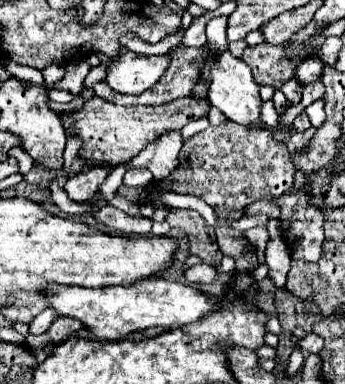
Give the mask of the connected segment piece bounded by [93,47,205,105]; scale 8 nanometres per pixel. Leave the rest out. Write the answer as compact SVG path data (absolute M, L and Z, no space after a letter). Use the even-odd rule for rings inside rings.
M177 47L177 49L171 49L167 55L169 55L169 67L165 69L165 73L157 81L157 85L153 85L149 91L143 91L143 95L117 95L115 91L109 91L109 87L105 87L103 81L93 87L95 95L109 103L115 103L115 105L163 105L163 103L169 103L179 97L189 97L191 89L195 87L195 83L199 81L199 75L201 75L201 61L205 59L203 49Z

